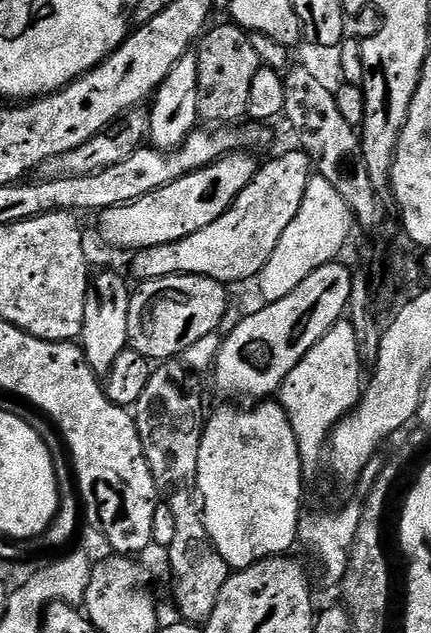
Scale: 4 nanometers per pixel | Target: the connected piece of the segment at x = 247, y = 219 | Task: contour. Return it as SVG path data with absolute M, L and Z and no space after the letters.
M301 151L282 153L267 165L259 164L252 183L240 191L236 203L216 223L208 223L204 231L192 231L192 235L176 243L137 250L131 256L134 257L130 261L131 271L139 282L180 275L207 277L227 287L233 287L237 281L253 282L264 263L272 259L272 251L276 251L276 243L280 243L280 235L284 235L288 223L296 219L311 176L310 158Z

